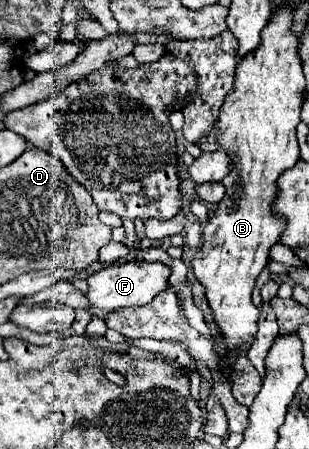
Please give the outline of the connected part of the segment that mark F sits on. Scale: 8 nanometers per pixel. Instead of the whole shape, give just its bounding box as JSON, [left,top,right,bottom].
[87,260,171,316]

